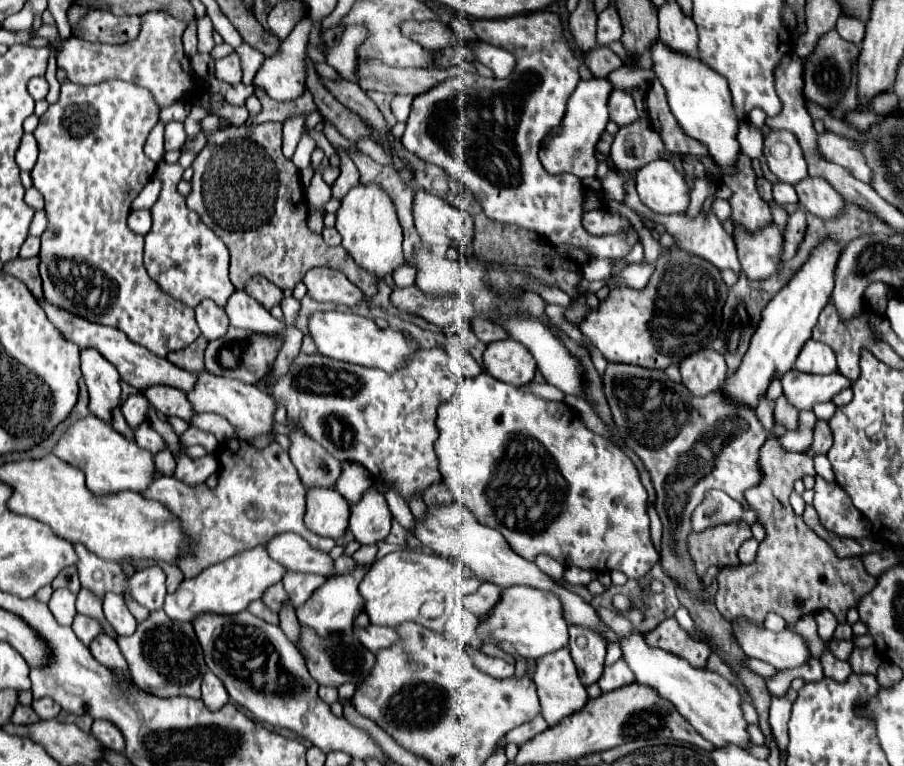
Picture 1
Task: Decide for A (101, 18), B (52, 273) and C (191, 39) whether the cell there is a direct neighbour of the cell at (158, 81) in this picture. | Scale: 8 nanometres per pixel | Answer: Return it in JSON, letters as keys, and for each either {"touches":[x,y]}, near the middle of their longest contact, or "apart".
{"A":{"touches":[110,43]},"B":{"touches":[121,80]},"C":{"touches":[182,43]}}

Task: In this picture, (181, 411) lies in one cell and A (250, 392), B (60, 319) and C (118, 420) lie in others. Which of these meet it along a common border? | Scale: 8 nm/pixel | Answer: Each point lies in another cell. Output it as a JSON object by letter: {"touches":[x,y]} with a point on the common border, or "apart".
{"A":{"touches":[190,403]},"B":{"touches":[165,384]},"C":"apart"}

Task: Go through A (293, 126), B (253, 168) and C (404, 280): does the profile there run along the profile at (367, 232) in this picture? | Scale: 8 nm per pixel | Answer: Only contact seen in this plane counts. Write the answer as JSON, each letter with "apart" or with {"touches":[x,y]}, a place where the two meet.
{"A":"apart","B":{"touches":[358,264]},"C":{"touches":[398,269]}}

